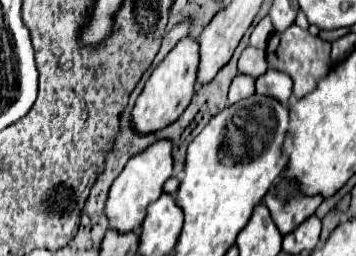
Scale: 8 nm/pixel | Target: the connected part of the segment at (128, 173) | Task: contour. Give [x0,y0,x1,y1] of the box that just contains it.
[104,141,174,233]

